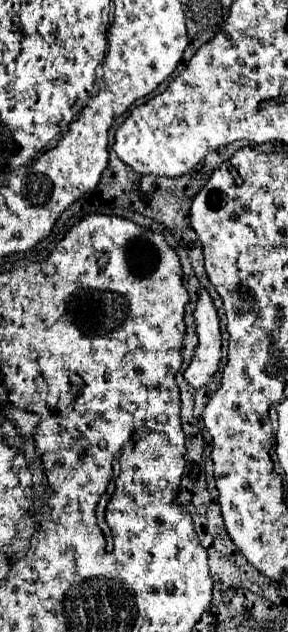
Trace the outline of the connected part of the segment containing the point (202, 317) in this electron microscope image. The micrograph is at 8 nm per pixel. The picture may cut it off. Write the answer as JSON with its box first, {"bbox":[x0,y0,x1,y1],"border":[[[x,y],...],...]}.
{"bbox":[183,289,221,389],"border":[[[205,289],[199,291],[193,317],[195,317],[195,331],[197,331],[199,343],[195,347],[191,365],[185,369],[183,377],[191,387],[199,389],[211,381],[213,373],[217,371],[221,363],[219,315],[211,295]]]}

